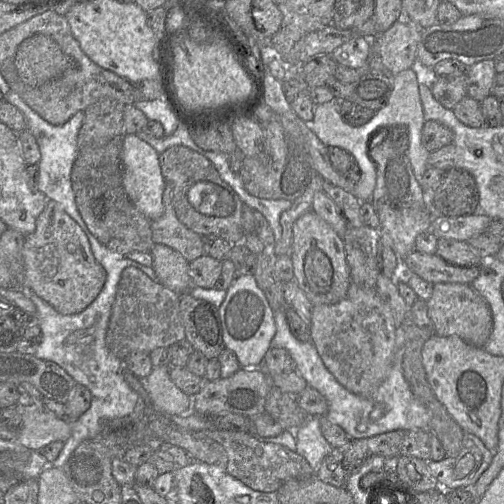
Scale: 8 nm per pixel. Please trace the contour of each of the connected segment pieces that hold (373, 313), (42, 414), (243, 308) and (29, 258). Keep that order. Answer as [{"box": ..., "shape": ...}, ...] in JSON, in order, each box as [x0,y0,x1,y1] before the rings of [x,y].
[{"box":[309,284,396,399],"shape":[[[350,284],[347,295],[335,304],[317,304],[312,307],[309,324],[311,342],[325,367],[348,391],[370,399],[390,374],[395,347],[396,327],[389,306],[380,298],[375,288]]]},{"box":[17,409,71,451],"shape":[[[22,409],[17,442],[39,451],[51,442],[66,442],[71,436],[71,421],[60,420],[48,410]]]},{"box":[218,275,275,368],"shape":[[[238,275],[218,308],[225,348],[234,352],[241,368],[260,368],[275,334],[274,312],[258,287],[254,275]]]},{"box":[22,200,106,315],"shape":[[[54,200],[47,201],[37,218],[35,230],[25,237],[22,261],[26,289],[62,315],[78,314],[86,309],[106,281],[106,271],[96,261],[86,235],[63,206]]]}]

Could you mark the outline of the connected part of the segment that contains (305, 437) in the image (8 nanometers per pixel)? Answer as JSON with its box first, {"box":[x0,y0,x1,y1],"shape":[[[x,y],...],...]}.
{"box":[294,416,334,473],"shape":[[[308,416],[305,423],[294,430],[295,452],[307,461],[314,473],[319,469],[323,458],[334,451],[321,433],[320,417]]]}

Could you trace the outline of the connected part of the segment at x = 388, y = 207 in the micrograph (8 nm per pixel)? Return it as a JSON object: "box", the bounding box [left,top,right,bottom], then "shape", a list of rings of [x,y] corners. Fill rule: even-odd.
{"box":[368,125,433,263],"shape":[[[386,125],[379,129],[383,131],[372,138],[369,134],[368,138],[369,156],[375,164],[377,173],[376,185],[370,202],[379,218],[378,234],[382,241],[387,242],[393,249],[398,261],[402,263],[406,256],[415,250],[416,237],[420,233],[430,230],[433,214],[430,210],[429,195],[419,185],[412,171],[407,152],[399,149],[397,139],[391,137],[394,134],[388,132],[390,129],[401,131],[401,128]]]}

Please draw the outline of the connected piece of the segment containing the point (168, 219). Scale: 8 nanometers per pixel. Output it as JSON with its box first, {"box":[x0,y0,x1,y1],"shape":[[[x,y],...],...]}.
{"box":[151,184,204,263],"shape":[[[166,184],[162,202],[163,214],[151,221],[154,244],[163,244],[179,252],[189,263],[204,255],[202,236],[188,229],[176,217],[172,207],[172,187]]]}

